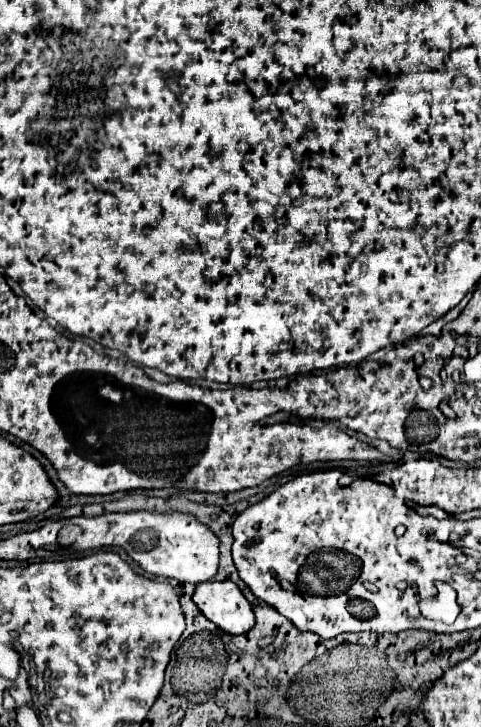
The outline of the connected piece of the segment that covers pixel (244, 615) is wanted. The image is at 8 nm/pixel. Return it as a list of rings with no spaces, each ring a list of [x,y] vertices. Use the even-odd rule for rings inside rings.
[[[232,581],[200,583],[192,599],[198,609],[224,633],[242,635],[250,631],[256,621],[252,605]]]

